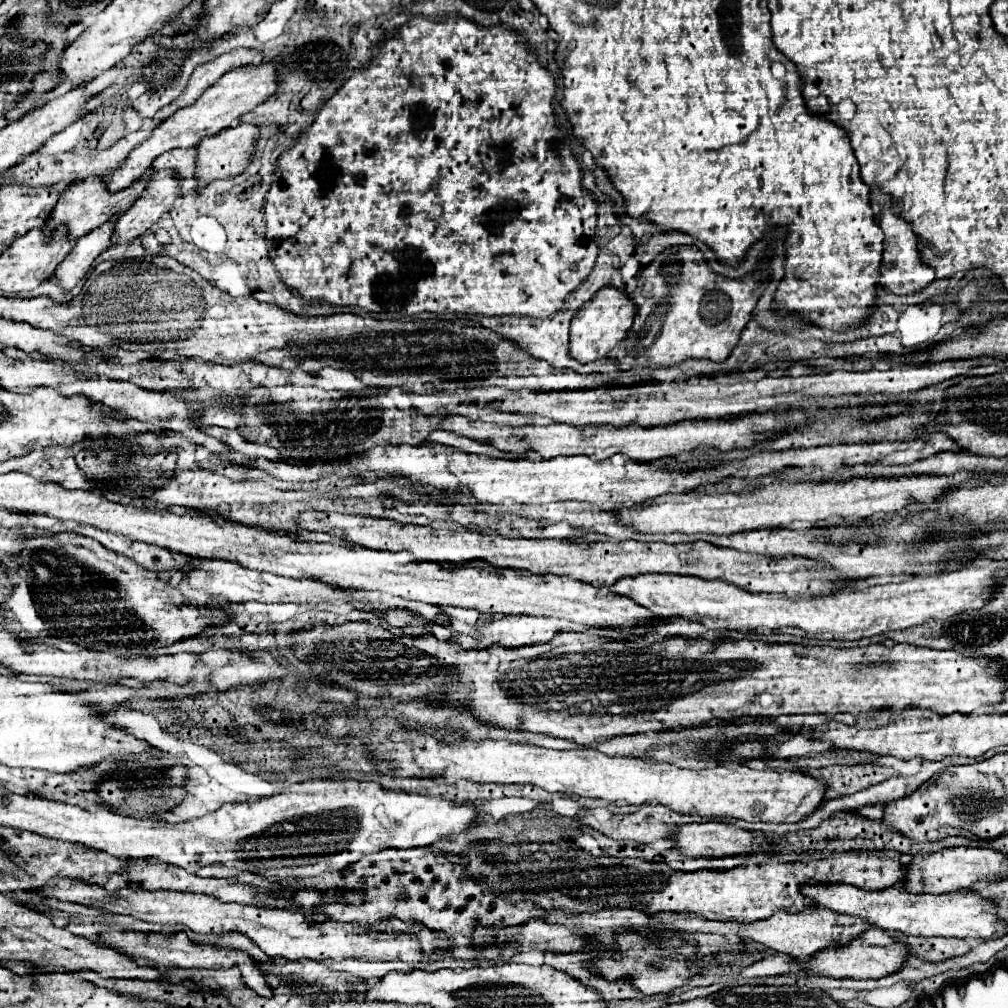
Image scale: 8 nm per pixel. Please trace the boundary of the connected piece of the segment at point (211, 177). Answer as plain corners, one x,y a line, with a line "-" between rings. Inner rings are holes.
239,123
233,129
225,129
213,137
205,137
197,145
199,157
197,157
195,177
199,179
199,185
207,185
209,181
215,181
215,179
231,179
231,177
241,175
253,159
253,153
257,147
257,137
259,137
259,127
249,125
249,123

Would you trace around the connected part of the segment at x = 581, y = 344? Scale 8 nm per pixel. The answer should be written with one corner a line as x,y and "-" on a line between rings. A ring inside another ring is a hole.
617,287
599,289
593,295
593,299
589,299
581,309
575,311
575,315
571,319
571,347
569,347
571,357
575,357
581,363
589,363
589,361
607,357
607,353
631,329
635,313
637,313
637,307
627,293
623,293

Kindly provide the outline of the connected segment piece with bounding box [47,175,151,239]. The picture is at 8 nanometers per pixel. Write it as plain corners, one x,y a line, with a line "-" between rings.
91,175
79,183
73,183
61,193
61,197
51,213
51,219
47,221
47,229
51,229
53,225
59,225
59,223
65,223
65,225
69,225
69,233
73,233
73,239
77,239
85,233
101,227
105,221
109,221
109,217
113,217
113,213
125,213
125,209
129,209
129,205
133,205
133,201
137,201
137,197
141,197
141,193
145,191
145,187
149,183
151,183
151,175
147,179
135,181
133,185
129,185
123,191
115,191
115,193
111,193
107,189
105,177
101,177
101,175

